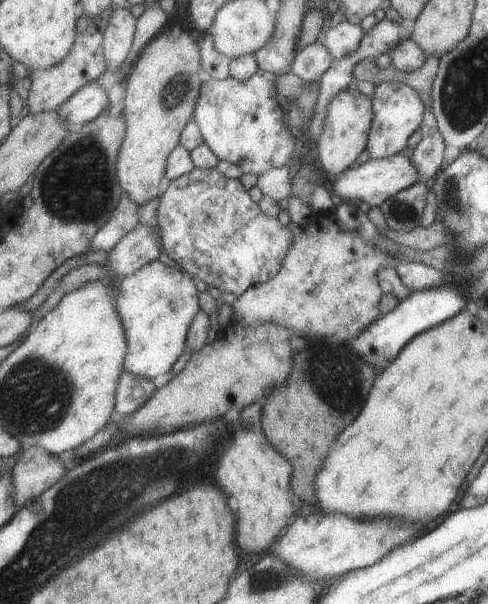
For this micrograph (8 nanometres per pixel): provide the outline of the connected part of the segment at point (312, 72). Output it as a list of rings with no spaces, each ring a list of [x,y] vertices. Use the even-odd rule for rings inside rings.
[[[319,41],[296,51],[290,66],[290,73],[304,81],[318,81],[333,60],[329,51]]]

